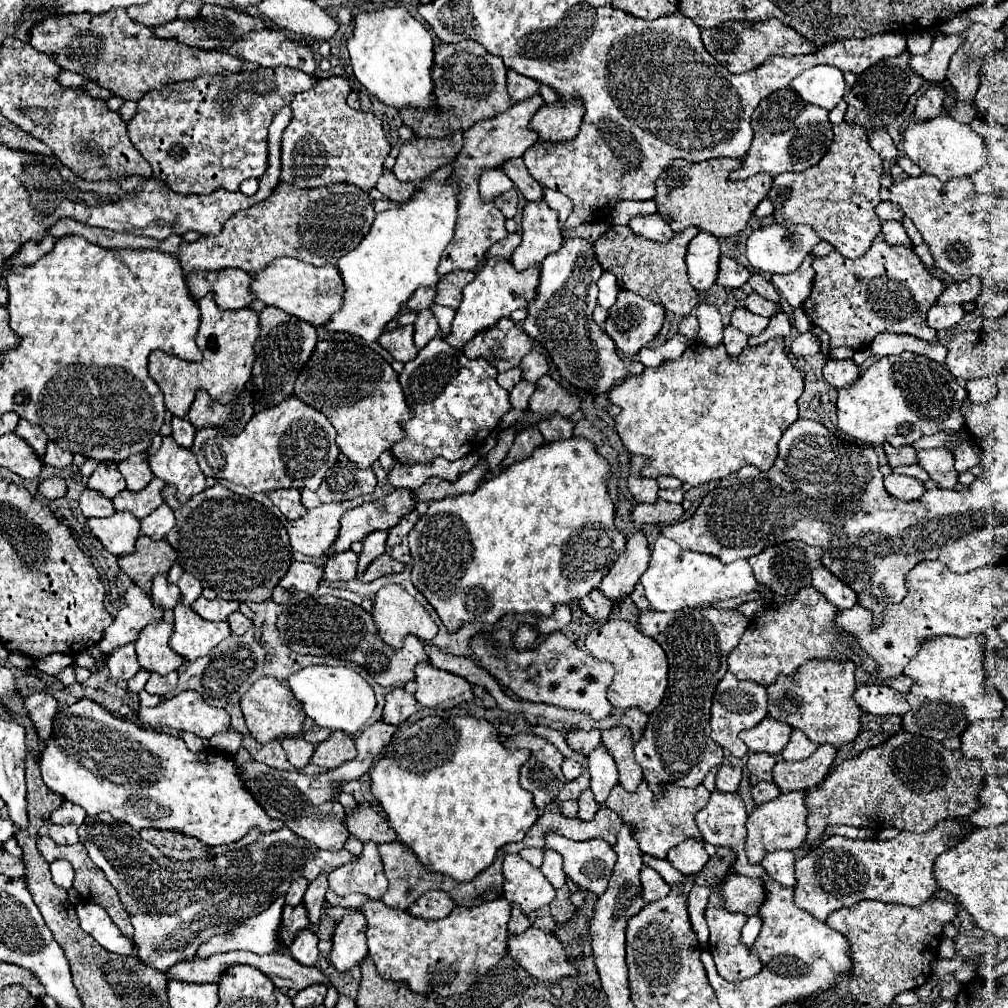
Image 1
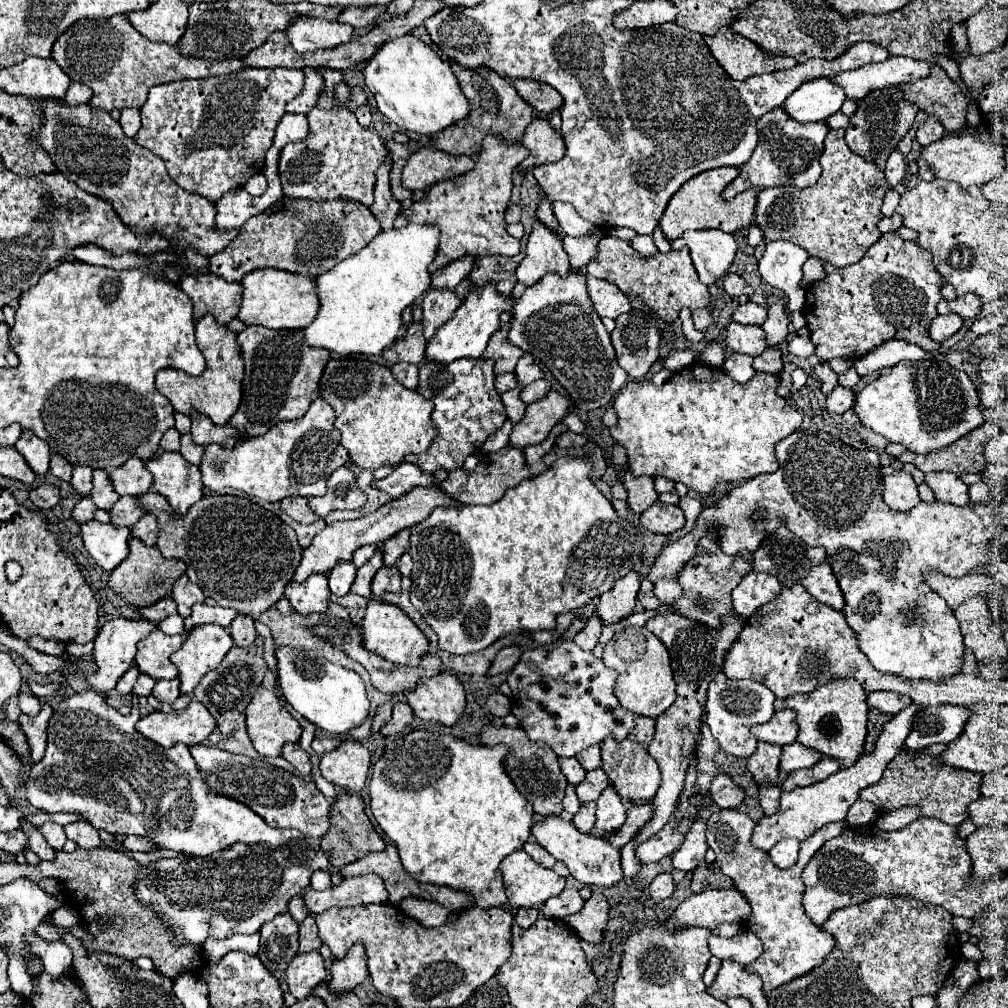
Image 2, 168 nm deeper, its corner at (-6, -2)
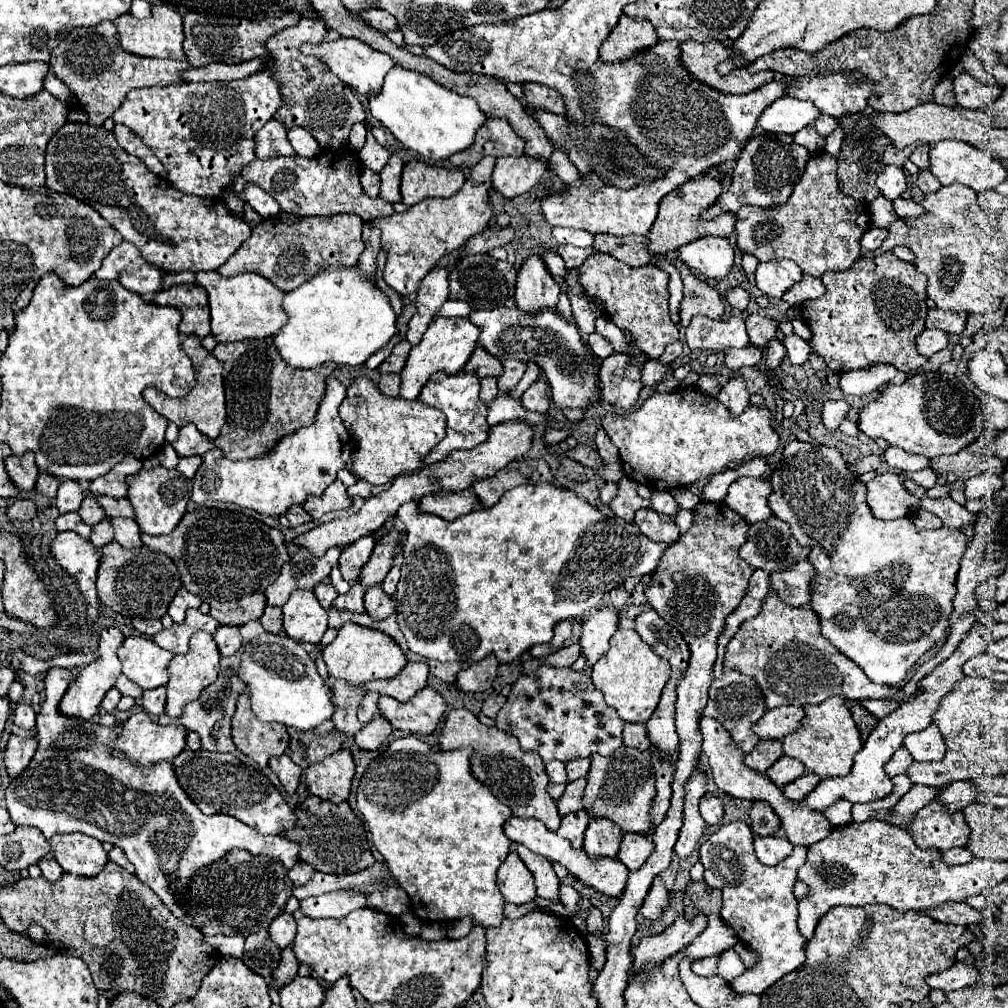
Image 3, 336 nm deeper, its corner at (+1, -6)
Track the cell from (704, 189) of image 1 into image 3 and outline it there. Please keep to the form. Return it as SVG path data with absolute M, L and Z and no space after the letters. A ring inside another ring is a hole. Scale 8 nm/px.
M699 177L699 179L687 181L677 191L665 195L661 199L661 205L659 205L657 221L653 223L653 229L647 235L649 237L649 251L653 255L665 255L669 251L675 251L683 243L695 241L695 239L705 237L705 235L729 237L731 233L735 233L735 221L737 219L733 213L721 213L719 217L715 217L711 221L701 219L701 213L705 209L709 209L717 201L719 195L721 195L721 181L717 177Z

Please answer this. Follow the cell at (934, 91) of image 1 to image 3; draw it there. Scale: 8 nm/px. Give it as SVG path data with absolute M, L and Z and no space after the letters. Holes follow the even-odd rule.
M919 145L913 153L911 153L911 161L919 167L919 169L927 169L929 167L929 145Z

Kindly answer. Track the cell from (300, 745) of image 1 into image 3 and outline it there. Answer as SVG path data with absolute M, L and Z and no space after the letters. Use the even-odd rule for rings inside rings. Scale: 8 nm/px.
M281 755L281 757L269 759L269 767L273 769L273 773L279 775L279 779L281 779L283 787L287 789L287 793L295 793L297 791L297 785L301 781L303 769L299 765L295 765L289 755Z

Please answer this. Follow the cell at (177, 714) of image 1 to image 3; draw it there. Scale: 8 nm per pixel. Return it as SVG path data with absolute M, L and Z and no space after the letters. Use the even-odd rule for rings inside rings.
M137 711L123 723L123 733L117 739L117 749L125 751L129 755L129 759L139 765L171 761L187 747L187 733L189 731L183 725L159 725L159 723L151 721L145 711Z

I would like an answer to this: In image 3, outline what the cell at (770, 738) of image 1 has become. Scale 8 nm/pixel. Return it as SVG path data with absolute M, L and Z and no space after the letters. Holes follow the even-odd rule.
M789 705L789 707L775 707L775 709L767 709L765 715L753 723L753 733L759 739L783 739L787 735L791 735L803 719L803 709Z

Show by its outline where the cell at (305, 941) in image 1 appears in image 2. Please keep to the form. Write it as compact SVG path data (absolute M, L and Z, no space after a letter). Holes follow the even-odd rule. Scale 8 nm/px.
M320 953L296 955L286 969L286 981L290 993L298 1001L312 995L314 987L326 981L326 967Z

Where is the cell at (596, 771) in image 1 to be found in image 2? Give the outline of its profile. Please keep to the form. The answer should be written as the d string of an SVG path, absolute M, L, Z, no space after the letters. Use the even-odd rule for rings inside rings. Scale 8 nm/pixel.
M608 785L608 789L604 789L604 793L600 795L600 799L596 801L598 809L596 809L596 833L598 835L608 835L618 831L624 821L626 821L626 807L620 801L620 797L616 797L616 791L612 789L612 785Z

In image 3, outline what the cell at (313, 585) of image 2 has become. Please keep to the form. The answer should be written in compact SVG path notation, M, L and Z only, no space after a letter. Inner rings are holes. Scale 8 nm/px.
M297 589L291 593L289 601L283 605L283 627L287 637L303 643L319 643L323 633L327 631L327 611L319 605L315 593L311 589Z

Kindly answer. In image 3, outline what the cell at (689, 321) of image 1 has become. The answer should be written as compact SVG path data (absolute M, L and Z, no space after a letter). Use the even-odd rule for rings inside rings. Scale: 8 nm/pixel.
M693 317L687 327L687 345L689 349L705 349L705 351L723 351L727 347L745 347L749 343L749 335L745 329L745 321L741 317L731 319L709 319L709 317Z

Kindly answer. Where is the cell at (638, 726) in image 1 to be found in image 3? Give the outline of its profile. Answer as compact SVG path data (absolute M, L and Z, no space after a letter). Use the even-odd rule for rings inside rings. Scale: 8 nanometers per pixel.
M625 723L623 743L627 747L637 747L641 751L647 751L651 747L651 743L649 743L649 739L645 735L645 725L643 723Z

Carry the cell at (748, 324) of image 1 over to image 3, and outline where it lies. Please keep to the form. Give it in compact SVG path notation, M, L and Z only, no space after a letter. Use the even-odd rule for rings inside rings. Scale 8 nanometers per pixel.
M751 343L745 349L725 349L723 355L725 355L725 365L733 371L737 371L741 367L757 365L763 359L763 351Z

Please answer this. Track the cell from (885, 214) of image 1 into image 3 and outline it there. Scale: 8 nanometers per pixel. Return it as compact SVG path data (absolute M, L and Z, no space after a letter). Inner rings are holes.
M871 227L863 237L861 237L861 247L867 251L875 251L881 247L883 239L887 237L887 229L879 229L879 227Z

